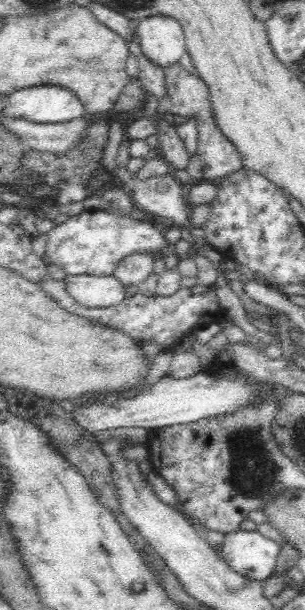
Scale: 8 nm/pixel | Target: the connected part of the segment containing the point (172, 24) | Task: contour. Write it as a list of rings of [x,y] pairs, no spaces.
[[[151,16],[139,20],[141,51],[161,68],[179,63],[186,51],[181,24],[171,16]]]

